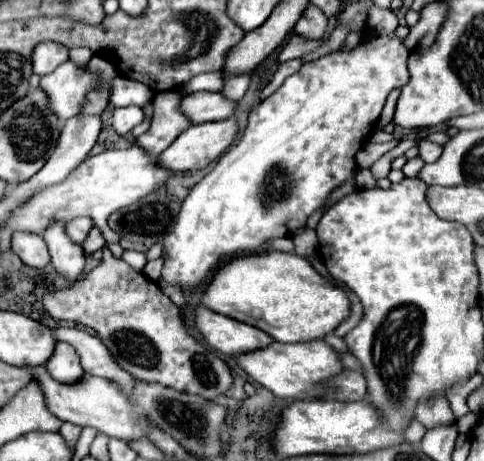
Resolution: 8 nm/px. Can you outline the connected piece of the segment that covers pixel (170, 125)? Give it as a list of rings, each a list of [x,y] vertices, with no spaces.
[[[178,91],[156,93],[152,99],[152,127],[136,139],[136,143],[152,157],[158,157],[184,129],[190,127],[190,121],[178,109],[180,99],[182,95]]]

